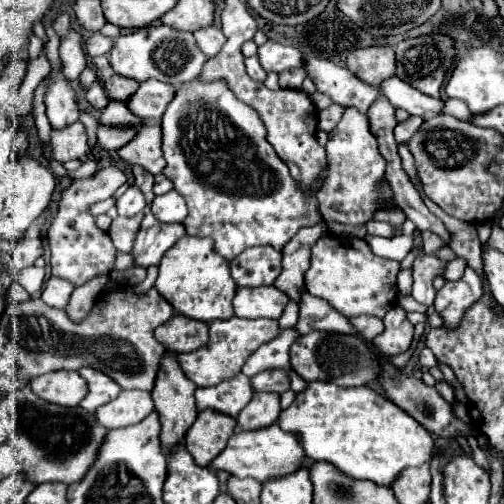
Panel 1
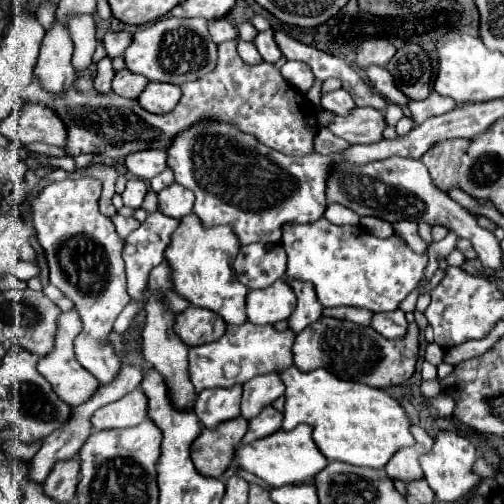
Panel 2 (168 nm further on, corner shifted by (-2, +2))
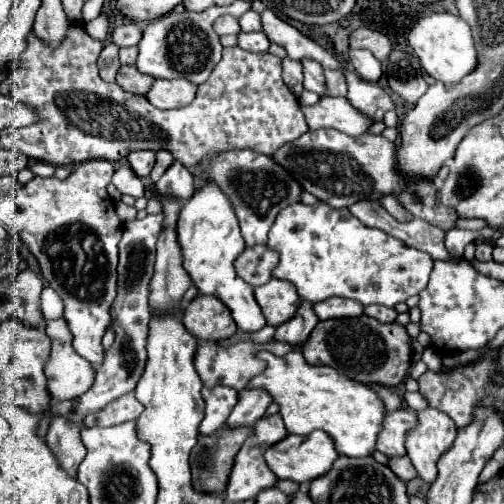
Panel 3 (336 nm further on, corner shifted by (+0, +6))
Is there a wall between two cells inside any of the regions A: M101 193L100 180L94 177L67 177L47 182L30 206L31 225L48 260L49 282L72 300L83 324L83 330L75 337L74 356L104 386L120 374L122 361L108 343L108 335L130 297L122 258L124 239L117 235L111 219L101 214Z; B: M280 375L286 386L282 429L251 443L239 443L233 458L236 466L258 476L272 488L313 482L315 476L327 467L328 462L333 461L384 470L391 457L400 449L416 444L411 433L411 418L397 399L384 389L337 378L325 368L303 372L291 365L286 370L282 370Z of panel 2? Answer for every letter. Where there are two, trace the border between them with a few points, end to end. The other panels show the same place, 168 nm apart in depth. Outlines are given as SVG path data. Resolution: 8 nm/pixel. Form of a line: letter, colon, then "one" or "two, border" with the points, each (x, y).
A: one
B: two, border (281, 429), (288, 430), (300, 422), (306, 423), (312, 429), (315, 446), (328, 461)

